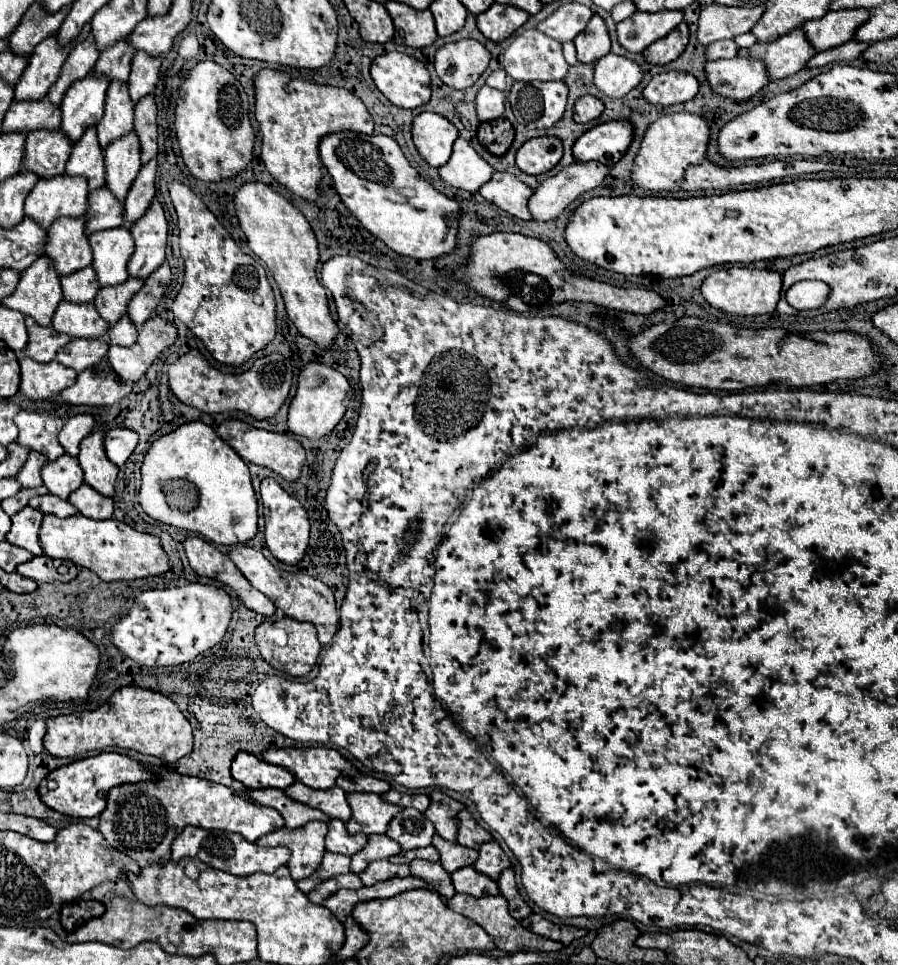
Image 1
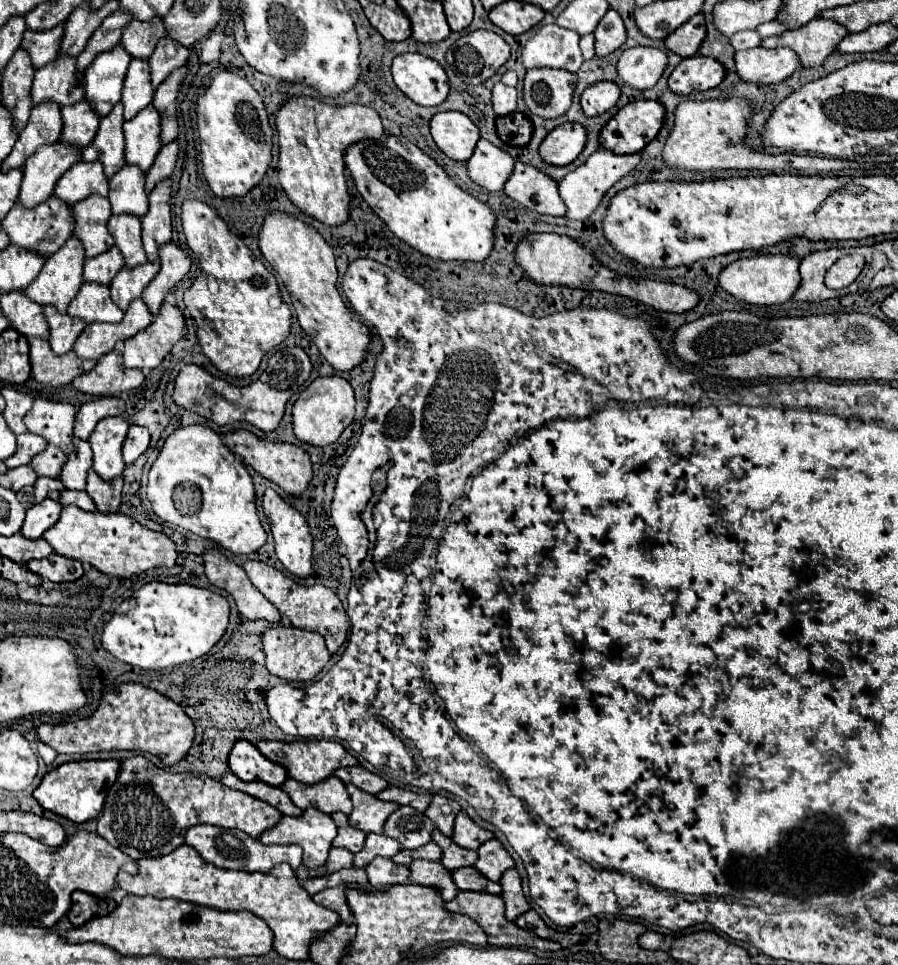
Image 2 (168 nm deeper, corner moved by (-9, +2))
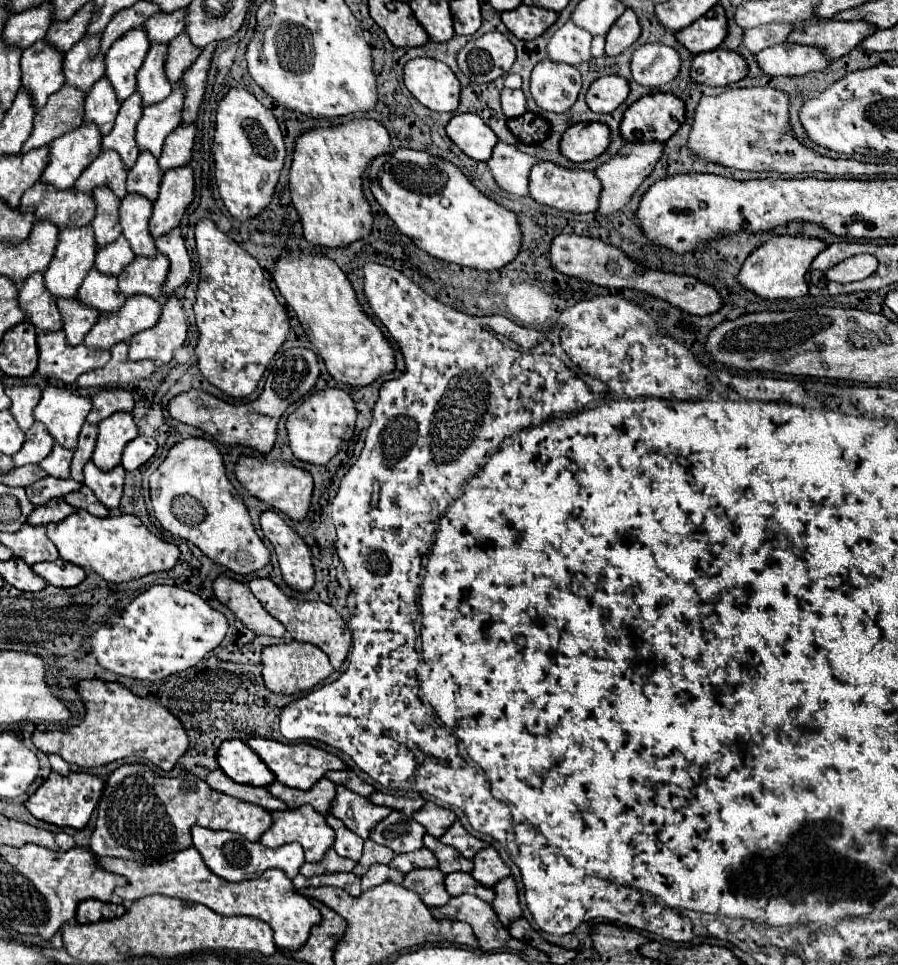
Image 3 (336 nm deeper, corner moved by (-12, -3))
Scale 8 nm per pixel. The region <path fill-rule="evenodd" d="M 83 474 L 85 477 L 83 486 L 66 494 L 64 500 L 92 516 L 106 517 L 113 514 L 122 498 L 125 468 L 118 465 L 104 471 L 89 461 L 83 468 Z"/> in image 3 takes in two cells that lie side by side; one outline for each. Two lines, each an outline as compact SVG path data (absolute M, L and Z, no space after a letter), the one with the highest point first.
M89 461L83 468L84 483L111 512L116 511L123 494L125 468L118 465L108 471L100 470Z
M83 485L74 492L70 492L63 497L68 504L74 506L74 508L85 510L92 516L96 517L106 517L113 514L109 508L106 508L98 498L94 495L94 492L88 488L88 486Z

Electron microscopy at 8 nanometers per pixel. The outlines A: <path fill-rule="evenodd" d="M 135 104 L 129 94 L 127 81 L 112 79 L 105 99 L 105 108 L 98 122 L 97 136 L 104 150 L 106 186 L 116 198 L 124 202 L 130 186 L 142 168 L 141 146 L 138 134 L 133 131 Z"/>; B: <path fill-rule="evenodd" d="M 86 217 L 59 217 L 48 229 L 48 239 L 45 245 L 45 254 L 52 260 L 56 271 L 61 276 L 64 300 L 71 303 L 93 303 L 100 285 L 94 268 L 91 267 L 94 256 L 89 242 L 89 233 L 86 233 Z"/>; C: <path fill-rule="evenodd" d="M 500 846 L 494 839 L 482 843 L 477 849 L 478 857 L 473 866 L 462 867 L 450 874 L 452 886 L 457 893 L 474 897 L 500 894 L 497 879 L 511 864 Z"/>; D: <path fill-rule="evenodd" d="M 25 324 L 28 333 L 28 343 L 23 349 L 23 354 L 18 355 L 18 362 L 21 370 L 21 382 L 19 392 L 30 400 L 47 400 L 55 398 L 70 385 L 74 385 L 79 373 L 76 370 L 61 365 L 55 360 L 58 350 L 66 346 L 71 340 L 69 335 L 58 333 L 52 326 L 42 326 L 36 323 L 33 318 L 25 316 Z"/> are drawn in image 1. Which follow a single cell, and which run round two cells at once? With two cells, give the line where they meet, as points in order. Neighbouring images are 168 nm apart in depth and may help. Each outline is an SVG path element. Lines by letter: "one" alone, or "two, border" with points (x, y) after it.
A: two, border (132, 131), (130, 130), (113, 140), (104, 150)
B: two, border (90, 266), (73, 270), (61, 276)
C: two, border (473, 865), (476, 870), (496, 881)
D: two, border (22, 354), (30, 356), (39, 362), (54, 360)

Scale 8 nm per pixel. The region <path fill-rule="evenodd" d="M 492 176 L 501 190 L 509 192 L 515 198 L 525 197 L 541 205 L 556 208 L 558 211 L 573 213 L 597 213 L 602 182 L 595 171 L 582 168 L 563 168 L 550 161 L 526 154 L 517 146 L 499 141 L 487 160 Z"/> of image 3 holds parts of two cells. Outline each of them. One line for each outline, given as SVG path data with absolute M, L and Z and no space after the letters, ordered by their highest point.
M502 141L494 147L487 160L487 166L499 188L515 198L528 198L530 173L535 164L539 164L539 158Z
M539 161L530 173L528 198L541 205L556 208L560 212L597 213L601 191L602 182L595 171L563 168L550 161Z

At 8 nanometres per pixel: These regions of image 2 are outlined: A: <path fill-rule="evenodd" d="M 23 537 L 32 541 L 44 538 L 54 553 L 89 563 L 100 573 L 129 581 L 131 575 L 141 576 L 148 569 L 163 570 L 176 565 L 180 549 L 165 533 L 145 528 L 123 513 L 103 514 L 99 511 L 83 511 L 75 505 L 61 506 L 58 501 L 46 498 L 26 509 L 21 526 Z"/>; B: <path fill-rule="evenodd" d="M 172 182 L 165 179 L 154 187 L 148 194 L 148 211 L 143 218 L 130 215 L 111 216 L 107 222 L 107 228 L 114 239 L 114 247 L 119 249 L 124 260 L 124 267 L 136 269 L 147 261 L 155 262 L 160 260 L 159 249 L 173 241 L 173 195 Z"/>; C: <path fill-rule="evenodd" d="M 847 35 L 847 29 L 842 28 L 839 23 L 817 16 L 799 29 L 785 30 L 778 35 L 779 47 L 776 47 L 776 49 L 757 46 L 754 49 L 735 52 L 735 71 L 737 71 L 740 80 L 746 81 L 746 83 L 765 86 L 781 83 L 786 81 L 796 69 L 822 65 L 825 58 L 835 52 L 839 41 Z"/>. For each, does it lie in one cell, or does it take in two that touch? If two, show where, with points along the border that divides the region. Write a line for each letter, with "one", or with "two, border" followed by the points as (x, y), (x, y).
A: two, border (63, 506), (58, 518), (42, 535), (43, 537)
B: two, border (141, 218), (141, 244), (148, 260)
C: two, border (779, 47), (785, 46), (790, 48), (796, 55), (801, 67)

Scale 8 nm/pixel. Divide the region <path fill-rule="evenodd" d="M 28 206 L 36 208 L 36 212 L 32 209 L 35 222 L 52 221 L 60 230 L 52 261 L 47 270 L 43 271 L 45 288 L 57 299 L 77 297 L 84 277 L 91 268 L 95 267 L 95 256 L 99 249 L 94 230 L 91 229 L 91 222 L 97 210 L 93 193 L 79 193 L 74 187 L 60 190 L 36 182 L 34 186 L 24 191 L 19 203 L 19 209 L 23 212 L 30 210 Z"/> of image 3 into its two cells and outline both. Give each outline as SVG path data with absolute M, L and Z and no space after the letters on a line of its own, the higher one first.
M36 182L34 186L24 191L24 195L22 195L19 209L22 209L23 212L28 212L30 210L28 206L36 208L36 212L32 209L32 216L35 222L52 221L59 230L91 224L97 210L93 193L79 193L74 187L65 190L55 189L51 185L40 184L40 182Z
M91 224L60 230L52 261L47 270L43 271L45 288L57 299L77 297L78 289L84 277L91 268L95 267L95 256L98 249L99 246L95 241L95 234L94 230L91 229Z

